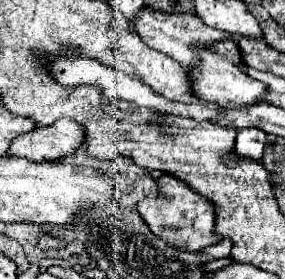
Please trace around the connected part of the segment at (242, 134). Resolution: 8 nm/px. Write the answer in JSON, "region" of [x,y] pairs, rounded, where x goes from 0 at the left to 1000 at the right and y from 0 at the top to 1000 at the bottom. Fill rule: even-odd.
{"region":[[[867,455],[846,462],[832,477],[825,498],[825,548],[839,548],[846,563],[874,563],[874,556],[909,556],[909,563],[881,563],[881,570],[916,570],[916,548],[926,545],[937,480],[916,462],[895,455]]]}

